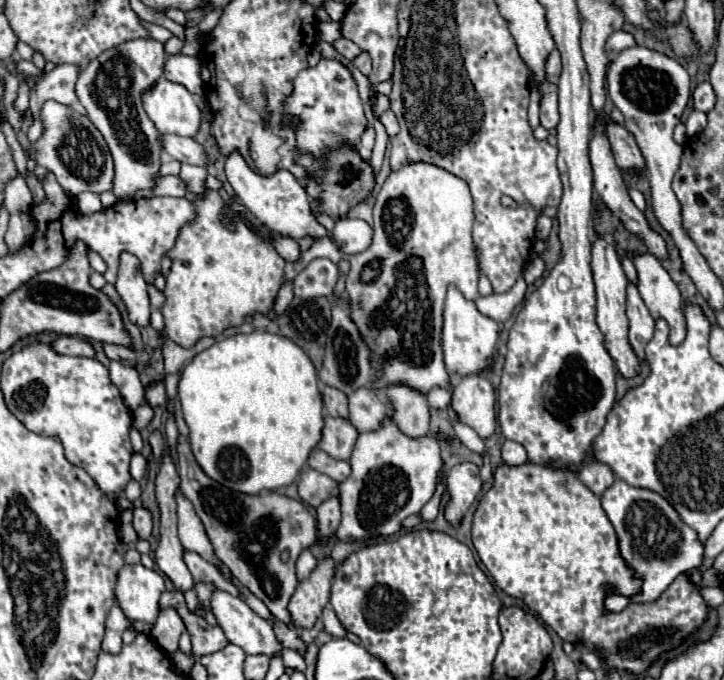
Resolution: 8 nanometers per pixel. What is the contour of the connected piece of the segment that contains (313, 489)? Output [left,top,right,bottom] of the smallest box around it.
[298,468,338,508]

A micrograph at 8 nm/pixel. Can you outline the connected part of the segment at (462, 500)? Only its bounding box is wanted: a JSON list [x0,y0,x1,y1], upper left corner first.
[444,462,482,526]

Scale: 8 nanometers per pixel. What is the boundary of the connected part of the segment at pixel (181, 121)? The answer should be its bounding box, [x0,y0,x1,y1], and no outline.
[144,78,200,136]

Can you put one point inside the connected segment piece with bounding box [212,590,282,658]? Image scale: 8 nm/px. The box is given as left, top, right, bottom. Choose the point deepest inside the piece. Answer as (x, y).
(242, 627)

